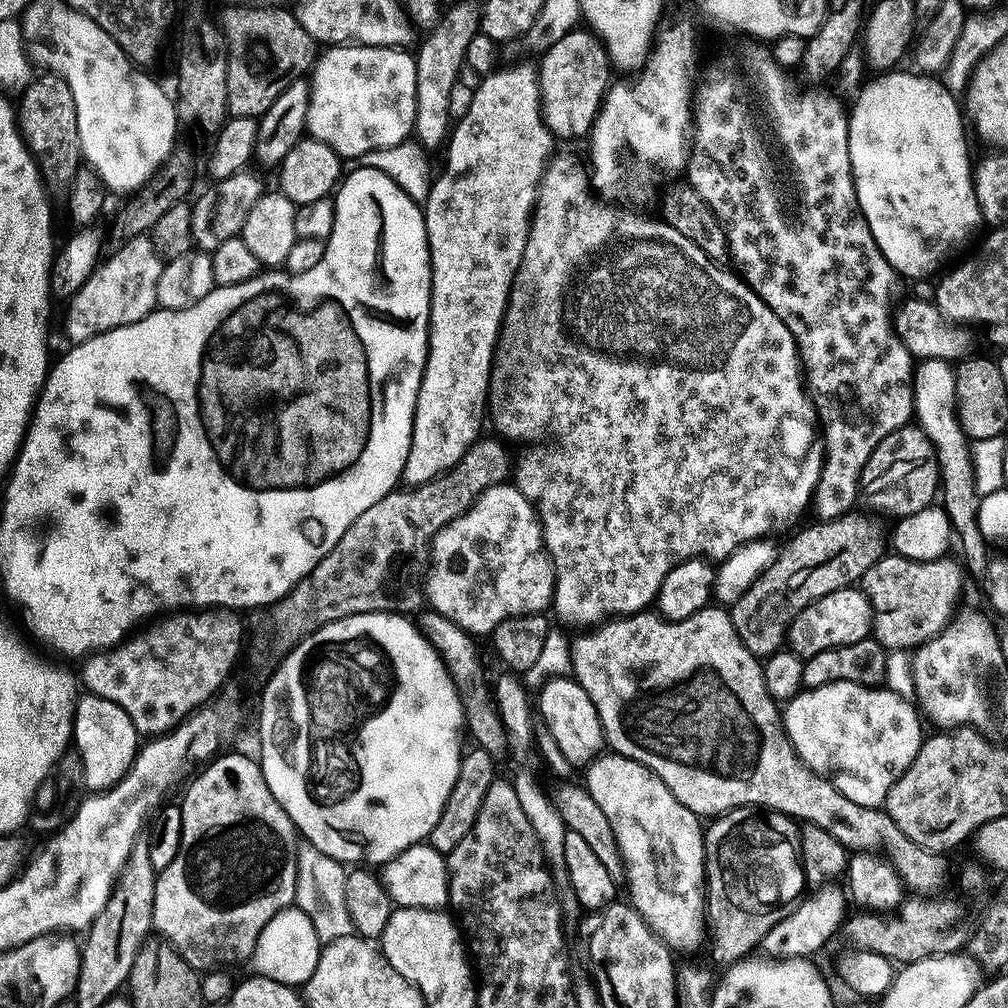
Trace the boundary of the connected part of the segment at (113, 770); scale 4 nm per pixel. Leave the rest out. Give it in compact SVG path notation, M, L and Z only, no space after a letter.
M84 694L76 701L76 711L72 717L72 740L74 750L80 756L84 767L83 787L95 794L113 788L136 761L138 733L130 714L114 702L102 702L101 696Z

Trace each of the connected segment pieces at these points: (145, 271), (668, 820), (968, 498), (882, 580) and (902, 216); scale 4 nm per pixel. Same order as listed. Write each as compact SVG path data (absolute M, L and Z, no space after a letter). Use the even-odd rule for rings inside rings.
M151 235L130 238L103 262L104 265L101 263L92 269L88 280L67 301L64 328L72 344L80 344L103 332L138 322L157 307L158 278L165 261L156 251Z
M601 754L587 765L586 771L586 791L610 822L620 854L638 856L638 852L646 854L650 850L670 852L672 844L672 866L666 868L672 870L672 876L670 872L664 874L670 888L684 892L701 886L706 874L704 833L696 813L678 802L663 781L637 760L619 754Z
M923 359L913 371L912 398L915 421L935 446L941 478L940 506L955 532L957 541L958 538L960 540L965 569L971 575L973 572L976 578L983 577L988 569L990 544L984 539L978 526L980 506L973 482L971 447L956 417L956 378L951 365L944 360Z
M895 554L881 555L859 579L859 587L868 595L874 611L874 638L882 647L889 650L915 650L932 640L952 621L961 603L960 591L964 588L966 572L959 559L948 559L914 561Z
M888 70L877 80L872 80L860 88L858 95L855 97L856 105L850 108L848 118L848 149L850 150L850 175L856 181L856 197L860 203L860 212L866 218L870 234L878 246L878 250L890 262L893 273L904 276L913 276L914 279L920 280L923 276L928 276L948 255L952 252L955 244L960 244L968 235L971 234L972 228L981 227L982 217L980 207L976 201L976 191L972 185L973 165L968 164L968 140L964 137L965 117L962 115L962 108L956 105L956 100L939 84L939 79L933 78L928 74L917 74L912 72L900 72L901 70Z

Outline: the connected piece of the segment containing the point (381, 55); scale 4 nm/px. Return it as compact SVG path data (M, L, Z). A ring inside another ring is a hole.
M332 46L311 69L307 135L335 150L341 158L359 158L368 152L393 148L413 135L416 123L416 61L408 50L371 46Z

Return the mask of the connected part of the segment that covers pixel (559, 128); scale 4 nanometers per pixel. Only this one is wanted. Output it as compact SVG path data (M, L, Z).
M574 30L566 34L566 38L558 38L554 46L550 46L544 53L544 58L538 62L540 78L540 103L544 110L544 122L551 130L553 137L572 140L575 136L587 137L592 131L592 124L600 112L600 105L604 103L604 93L610 87L608 68L610 69L609 51L603 40L591 30Z

